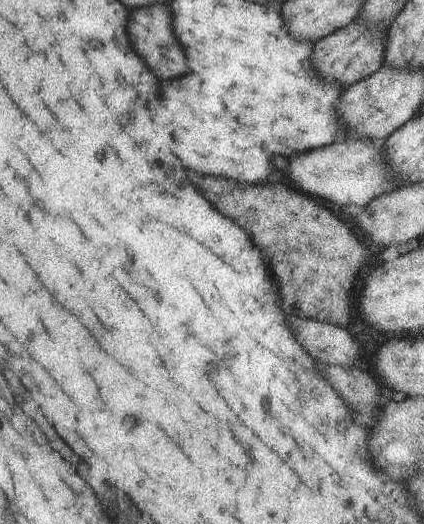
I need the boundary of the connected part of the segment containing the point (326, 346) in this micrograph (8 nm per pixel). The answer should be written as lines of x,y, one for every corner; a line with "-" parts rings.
286,317
286,325
296,343
324,365
348,365
356,359
358,345
345,328
298,317

